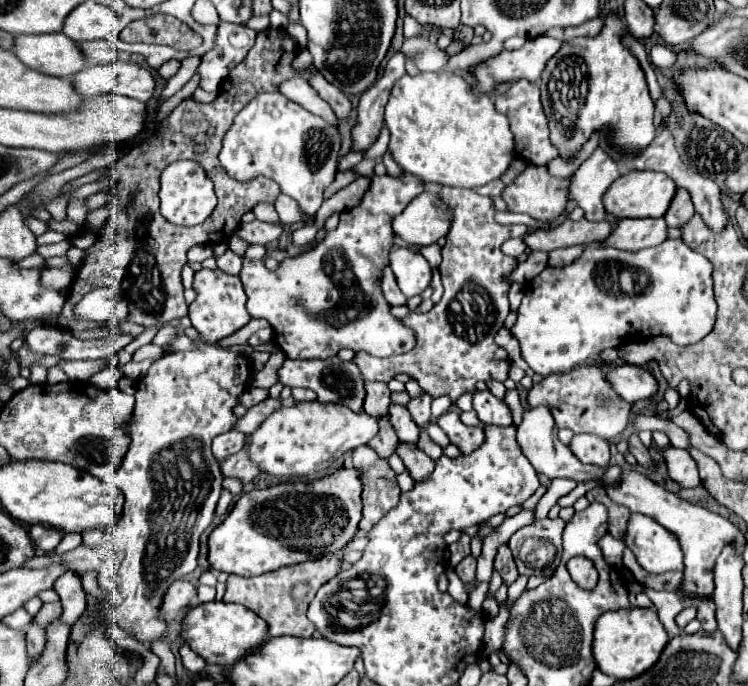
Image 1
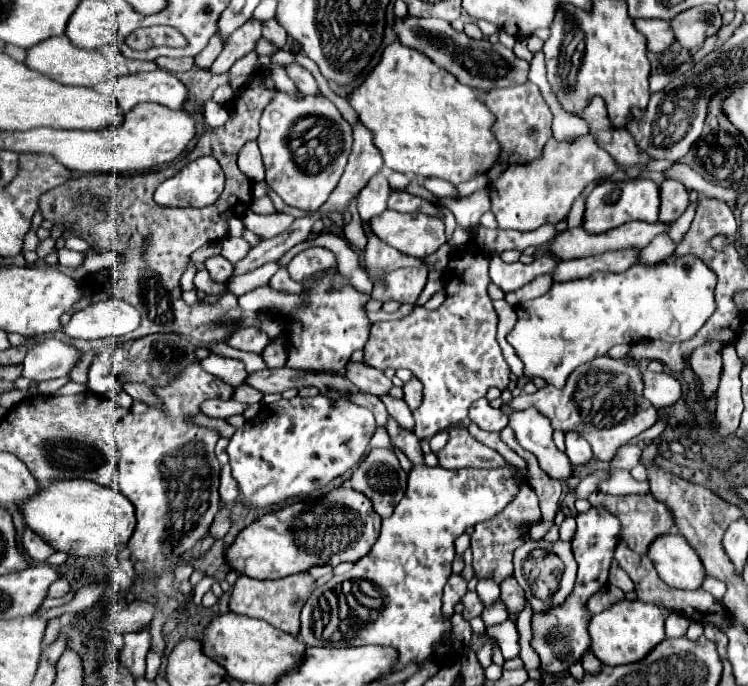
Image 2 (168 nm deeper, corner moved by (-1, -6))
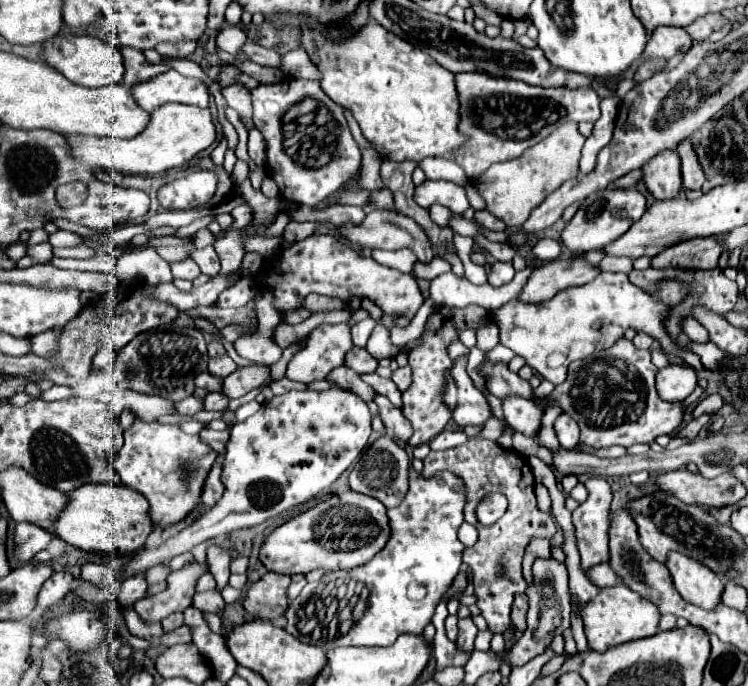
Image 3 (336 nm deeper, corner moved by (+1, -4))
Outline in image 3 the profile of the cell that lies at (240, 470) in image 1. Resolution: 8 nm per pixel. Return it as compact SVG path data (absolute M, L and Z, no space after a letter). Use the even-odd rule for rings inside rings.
M214 465L206 477L206 485L202 487L202 497L200 497L200 503L204 507L212 507L214 503L218 503L218 497L222 497L222 493L224 493L220 473L222 473L222 467Z

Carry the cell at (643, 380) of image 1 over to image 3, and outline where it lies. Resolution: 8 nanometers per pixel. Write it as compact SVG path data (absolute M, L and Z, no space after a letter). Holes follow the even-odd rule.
M672 363L656 375L656 389L664 401L684 401L698 385L696 369L684 363Z

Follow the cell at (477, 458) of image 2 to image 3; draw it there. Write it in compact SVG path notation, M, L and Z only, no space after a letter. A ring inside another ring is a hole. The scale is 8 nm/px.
M470 437L464 445L454 447L454 449L446 449L446 451L430 451L430 455L424 459L424 477L434 477L434 473L440 471L452 471L456 477L460 477L460 481L466 485L466 523L474 525L478 529L478 541L474 547L464 549L464 557L462 561L468 565L470 573L472 573L472 587L474 587L474 595L476 595L476 605L482 613L482 617L488 623L488 631L490 633L506 633L512 625L510 619L510 611L512 611L512 601L516 593L524 593L526 591L526 581L522 577L522 559L526 553L526 547L530 543L530 539L540 537L540 539L548 539L552 541L554 533L556 533L556 523L548 513L538 511L536 507L536 497L534 497L534 477L532 477L532 469L528 465L528 459L524 455L520 455L514 449L504 449L500 447L496 441L482 441L482 439L474 439ZM500 491L506 495L508 499L508 511L490 527L482 525L476 515L474 515L474 507L478 505L478 501L486 495L486 493L494 493Z

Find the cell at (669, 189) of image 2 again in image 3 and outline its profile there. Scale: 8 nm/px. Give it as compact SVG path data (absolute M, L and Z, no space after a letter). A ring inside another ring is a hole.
M662 151L658 157L650 159L646 167L642 167L642 179L648 191L658 199L674 199L682 187L680 177L680 157L676 151Z

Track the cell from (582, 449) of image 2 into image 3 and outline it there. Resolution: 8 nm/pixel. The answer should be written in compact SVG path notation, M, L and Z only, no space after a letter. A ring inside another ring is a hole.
M560 413L558 419L556 419L556 423L554 423L554 431L556 431L558 441L560 441L562 447L576 449L580 429L578 429L578 423L572 417L566 417L566 413Z

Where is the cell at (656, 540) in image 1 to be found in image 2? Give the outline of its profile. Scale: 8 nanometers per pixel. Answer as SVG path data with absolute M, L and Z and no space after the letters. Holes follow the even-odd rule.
M660 535L660 539L654 539L648 547L648 557L660 579L670 587L698 589L702 585L704 567L700 557L682 535Z

